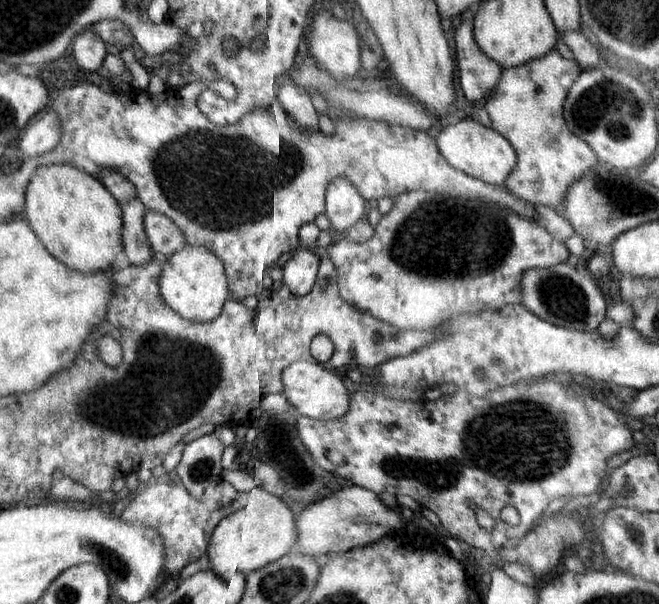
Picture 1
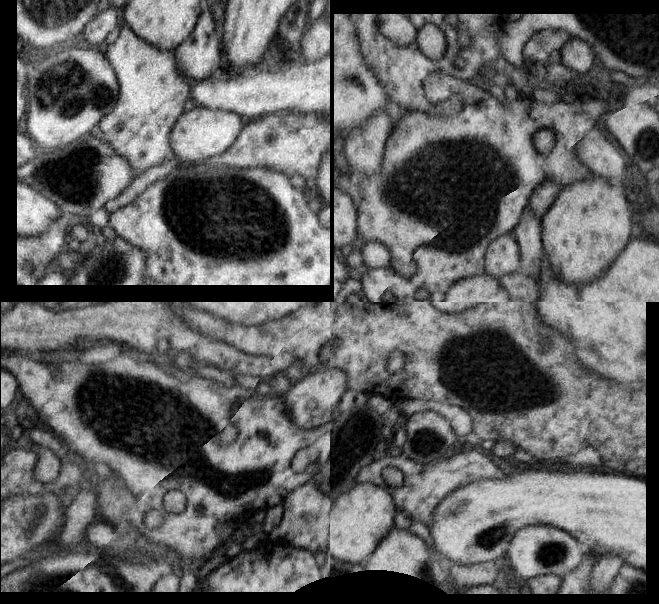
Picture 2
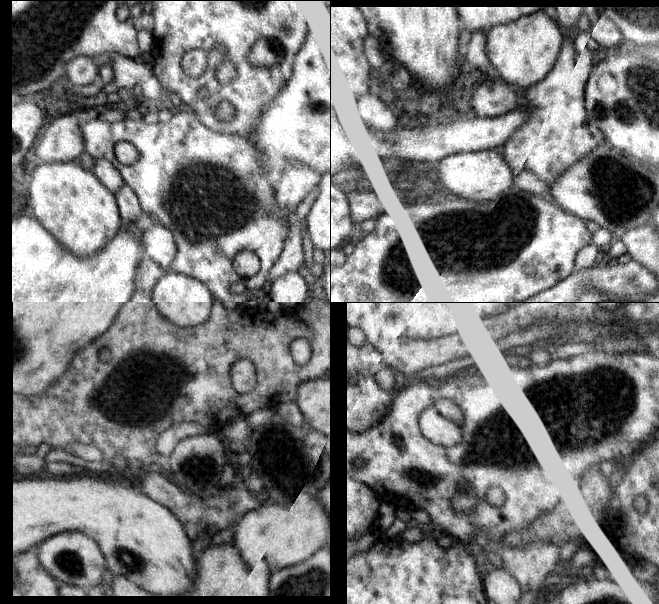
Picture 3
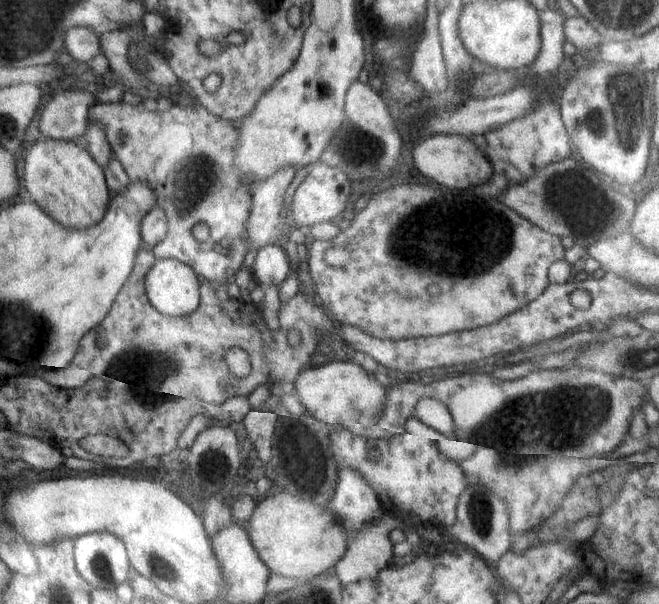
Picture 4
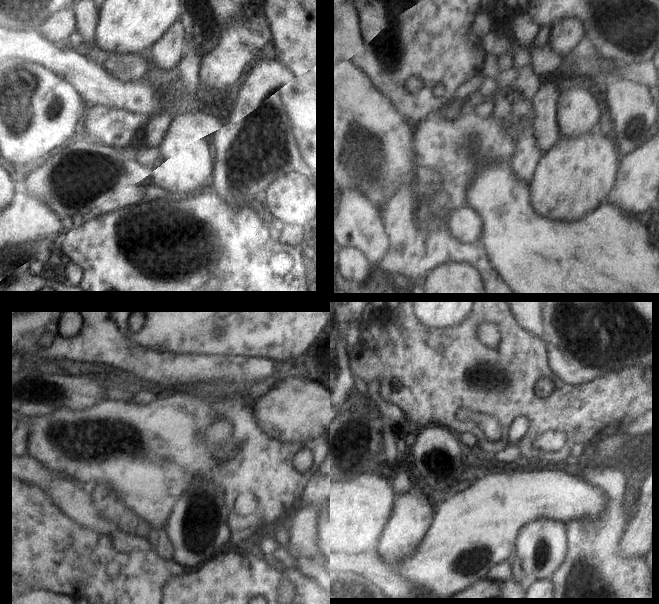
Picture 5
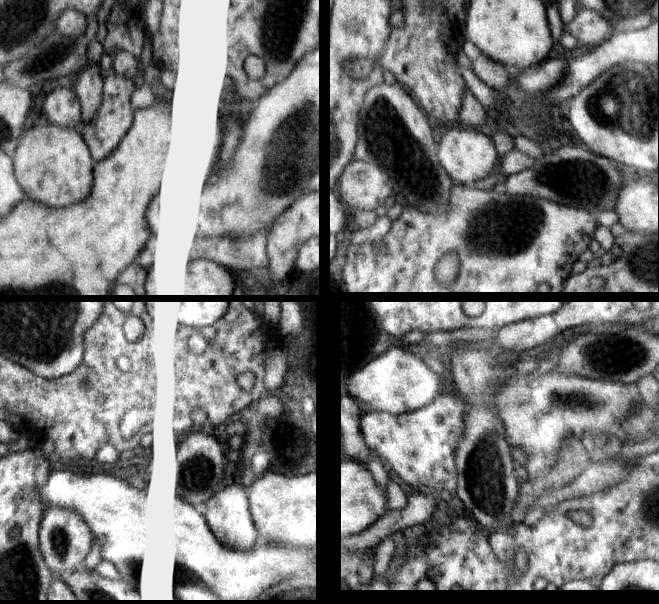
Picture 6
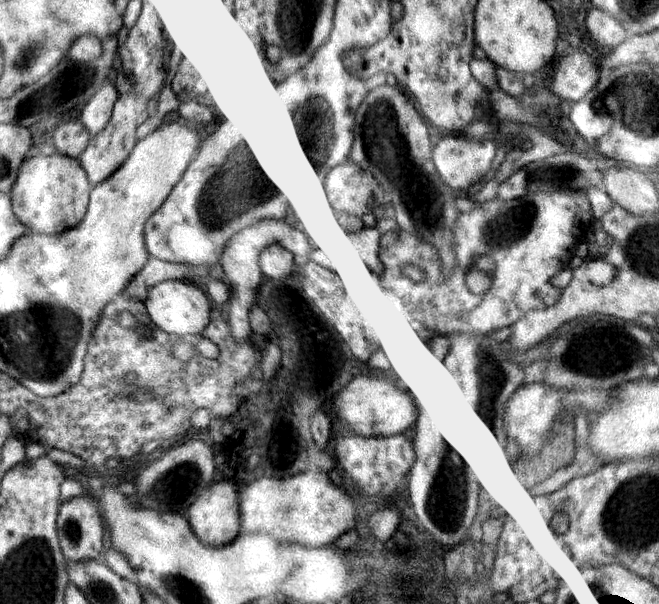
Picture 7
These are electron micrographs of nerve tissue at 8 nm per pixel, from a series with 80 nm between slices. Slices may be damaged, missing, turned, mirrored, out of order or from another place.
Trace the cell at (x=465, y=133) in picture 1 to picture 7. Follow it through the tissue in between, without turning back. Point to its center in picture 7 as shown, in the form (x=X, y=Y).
(x=462, y=163)

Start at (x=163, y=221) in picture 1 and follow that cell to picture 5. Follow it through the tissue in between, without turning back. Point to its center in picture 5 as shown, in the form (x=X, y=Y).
(x=464, y=224)

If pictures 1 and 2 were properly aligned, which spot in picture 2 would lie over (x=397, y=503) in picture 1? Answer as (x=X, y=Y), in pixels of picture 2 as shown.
(x=267, y=515)

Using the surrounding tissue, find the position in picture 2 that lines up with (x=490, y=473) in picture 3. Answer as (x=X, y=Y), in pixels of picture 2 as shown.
(x=177, y=478)

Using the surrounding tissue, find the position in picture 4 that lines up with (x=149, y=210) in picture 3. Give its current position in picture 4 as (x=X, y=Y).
(x=137, y=194)

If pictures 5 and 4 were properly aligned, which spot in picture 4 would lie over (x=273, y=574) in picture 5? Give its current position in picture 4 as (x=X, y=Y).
(x=406, y=568)

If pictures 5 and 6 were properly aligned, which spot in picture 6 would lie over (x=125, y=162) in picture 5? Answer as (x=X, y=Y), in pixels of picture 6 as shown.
(x=542, y=167)

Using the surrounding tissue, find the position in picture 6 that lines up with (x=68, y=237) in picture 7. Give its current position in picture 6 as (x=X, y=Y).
(x=77, y=206)

